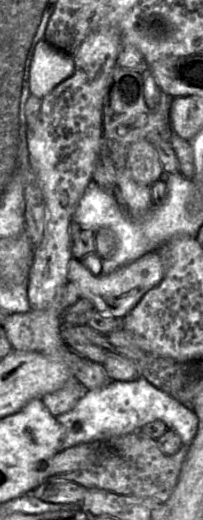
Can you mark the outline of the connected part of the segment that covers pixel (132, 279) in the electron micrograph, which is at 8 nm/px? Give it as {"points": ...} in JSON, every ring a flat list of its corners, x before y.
{"points":[[158,250,152,251,109,274,92,274,80,260,71,258,68,263,67,280,74,283,80,298,88,299,94,309,116,319,126,316,152,288,164,277,164,265]]}

